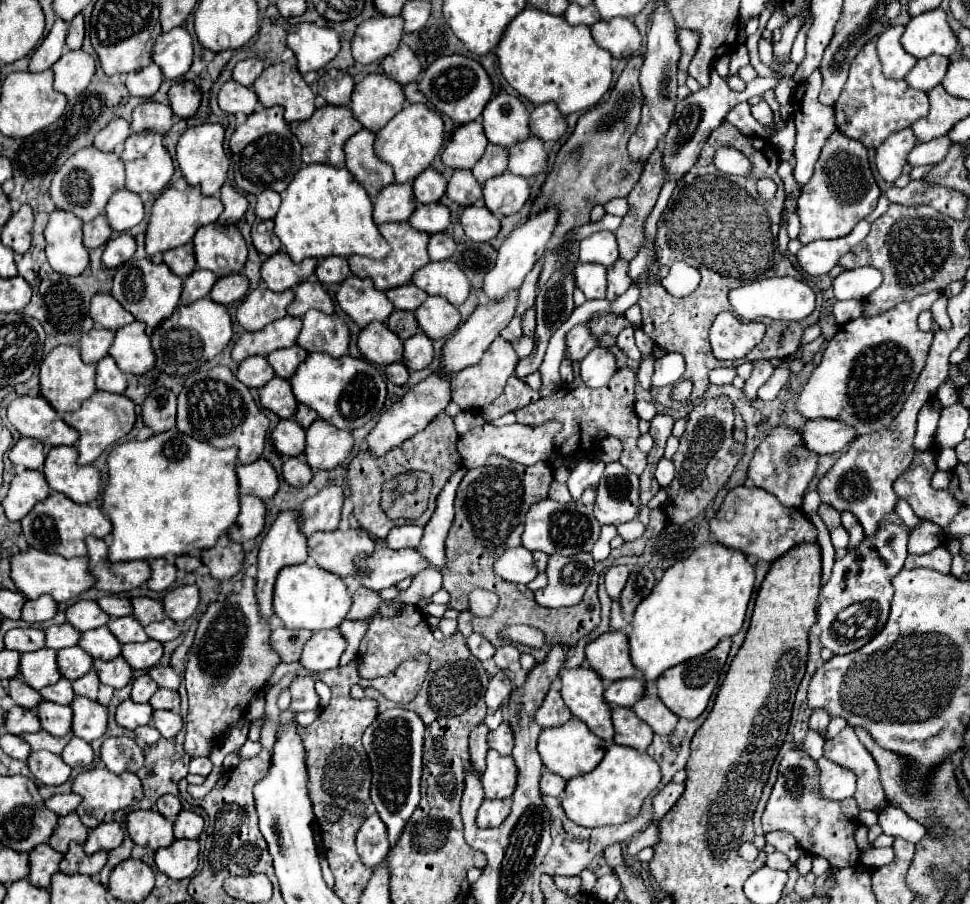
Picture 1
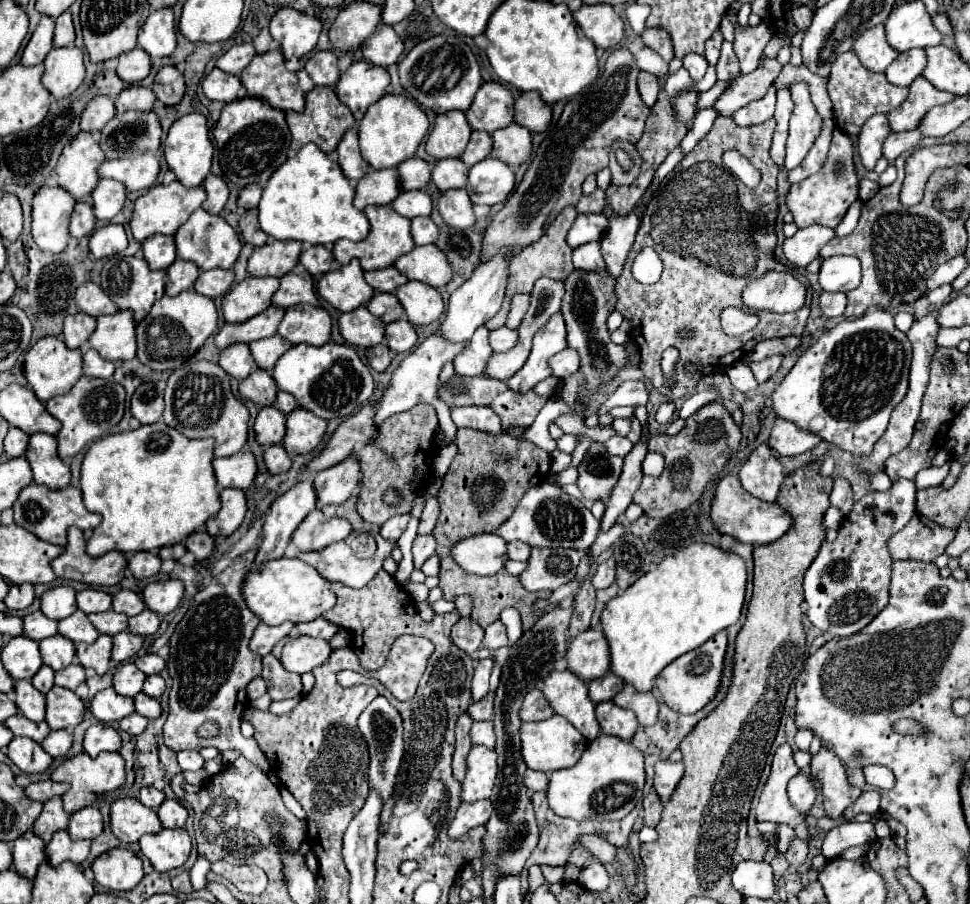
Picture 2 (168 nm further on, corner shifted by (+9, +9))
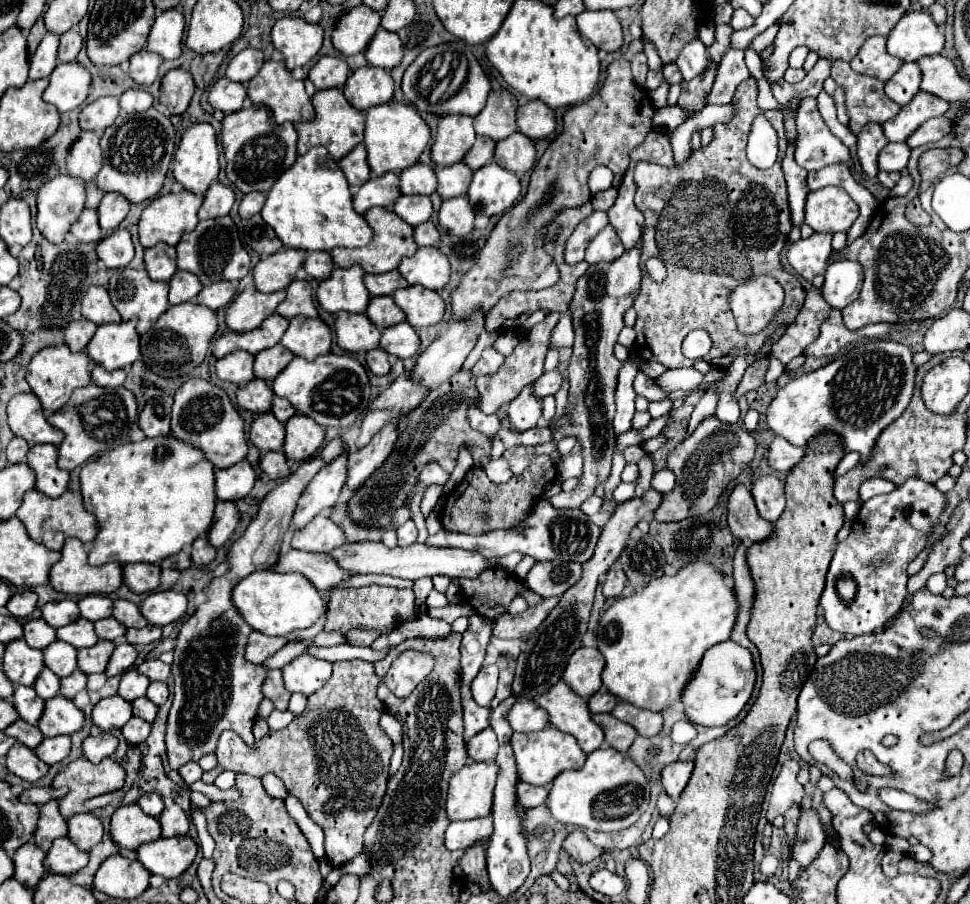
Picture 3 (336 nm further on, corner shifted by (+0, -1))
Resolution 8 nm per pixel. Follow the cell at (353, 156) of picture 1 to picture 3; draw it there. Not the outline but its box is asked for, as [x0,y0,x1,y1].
[338,143,370,187]

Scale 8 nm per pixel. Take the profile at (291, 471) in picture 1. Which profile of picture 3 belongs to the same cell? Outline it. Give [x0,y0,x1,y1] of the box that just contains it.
[260,451,290,479]

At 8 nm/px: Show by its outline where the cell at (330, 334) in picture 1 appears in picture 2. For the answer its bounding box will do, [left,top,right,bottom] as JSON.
[277,305,331,347]

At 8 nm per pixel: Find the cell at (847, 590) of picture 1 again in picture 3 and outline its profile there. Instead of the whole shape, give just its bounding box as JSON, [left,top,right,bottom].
[820,477,946,637]

